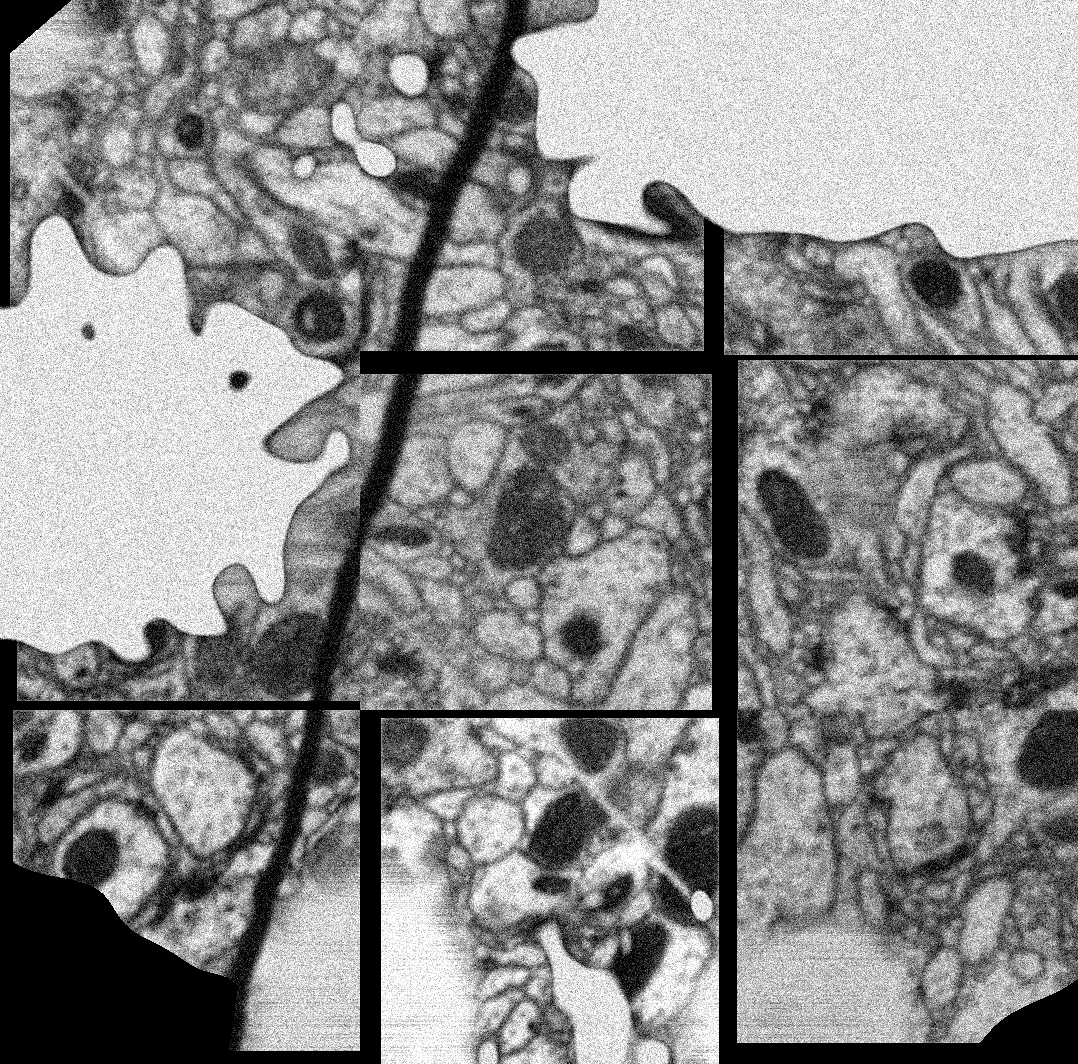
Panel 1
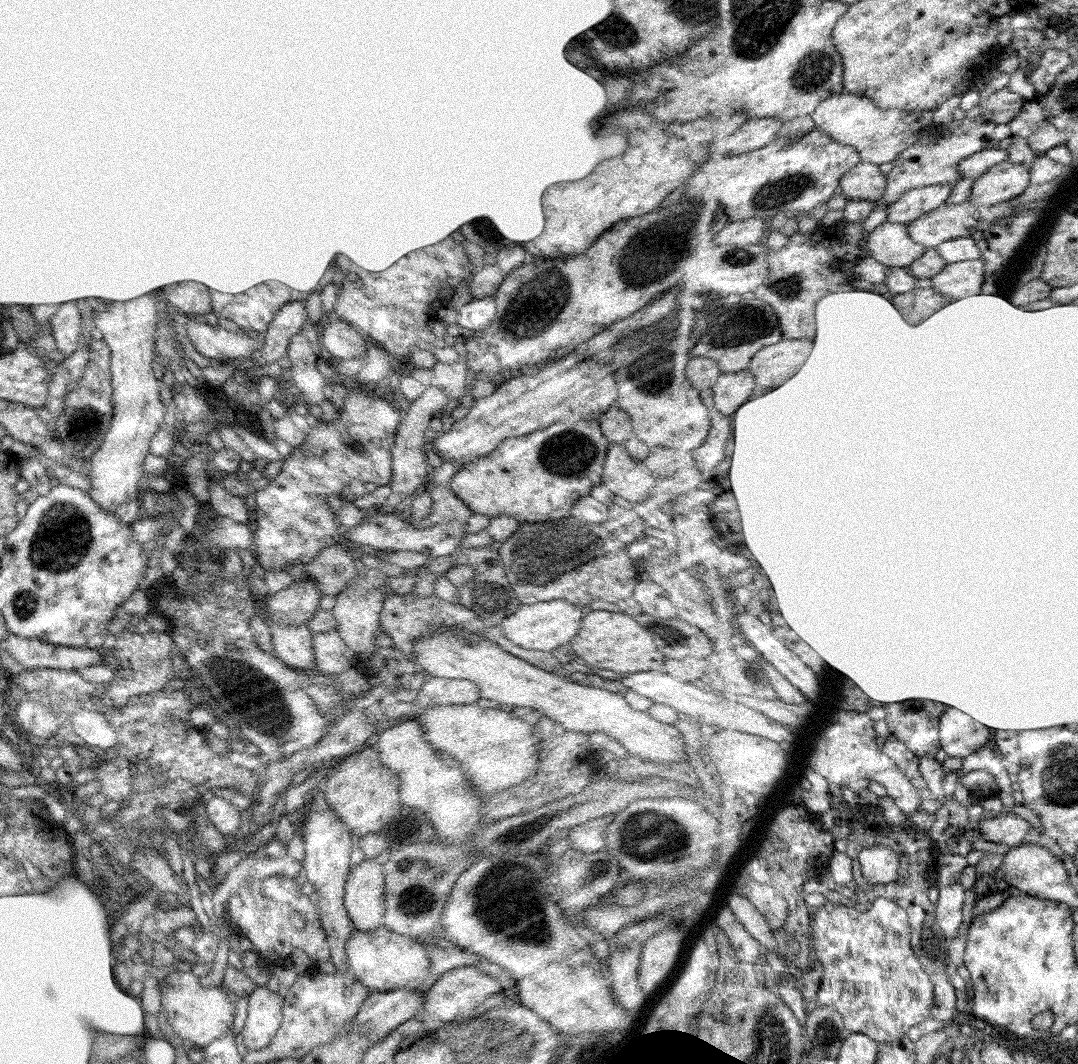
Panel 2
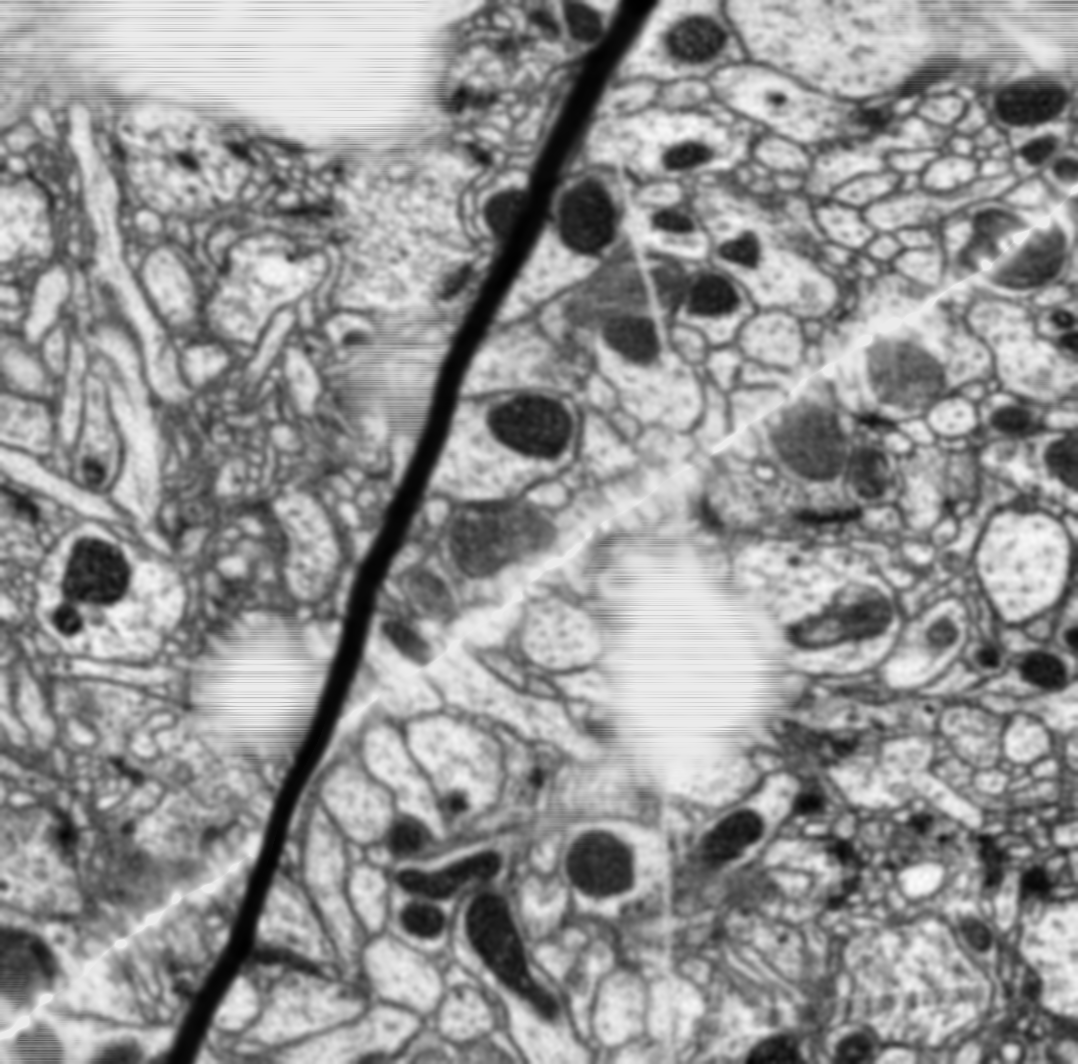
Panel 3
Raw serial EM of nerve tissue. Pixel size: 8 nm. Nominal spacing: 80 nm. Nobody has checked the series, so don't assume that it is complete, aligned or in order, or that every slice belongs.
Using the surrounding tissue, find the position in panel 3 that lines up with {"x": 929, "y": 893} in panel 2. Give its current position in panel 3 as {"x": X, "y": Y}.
{"x": 982, "y": 896}

